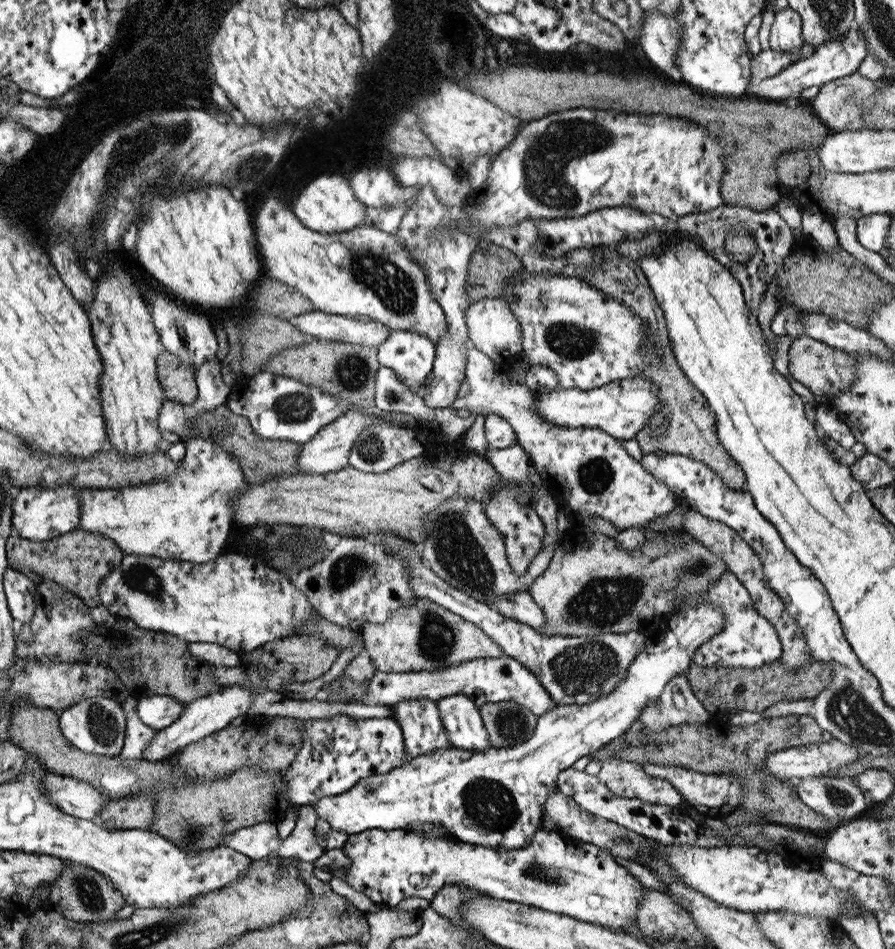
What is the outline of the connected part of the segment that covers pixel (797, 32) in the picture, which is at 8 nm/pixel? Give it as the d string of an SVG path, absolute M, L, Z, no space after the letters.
M790 7L775 13L770 30L770 49L774 52L792 54L798 52L803 45L802 19Z

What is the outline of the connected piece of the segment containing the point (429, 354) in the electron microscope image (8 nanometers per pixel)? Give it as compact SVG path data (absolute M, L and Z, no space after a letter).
M392 330L387 339L377 347L379 367L393 369L399 379L417 396L424 388L426 378L433 374L434 357L435 342L429 336L416 331Z

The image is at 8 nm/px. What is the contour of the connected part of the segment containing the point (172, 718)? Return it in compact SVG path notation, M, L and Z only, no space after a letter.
M166 695L140 697L136 712L146 726L159 731L176 722L184 712L185 705L174 697Z

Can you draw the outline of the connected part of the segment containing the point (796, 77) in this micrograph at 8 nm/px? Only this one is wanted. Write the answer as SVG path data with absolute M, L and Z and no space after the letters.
M854 26L842 39L821 44L808 58L794 61L786 65L778 74L763 79L753 89L747 90L745 96L766 101L792 102L804 88L810 88L810 86L820 87L826 83L831 83L833 80L857 72L862 60L868 55L866 37L864 37L864 33L860 29Z

